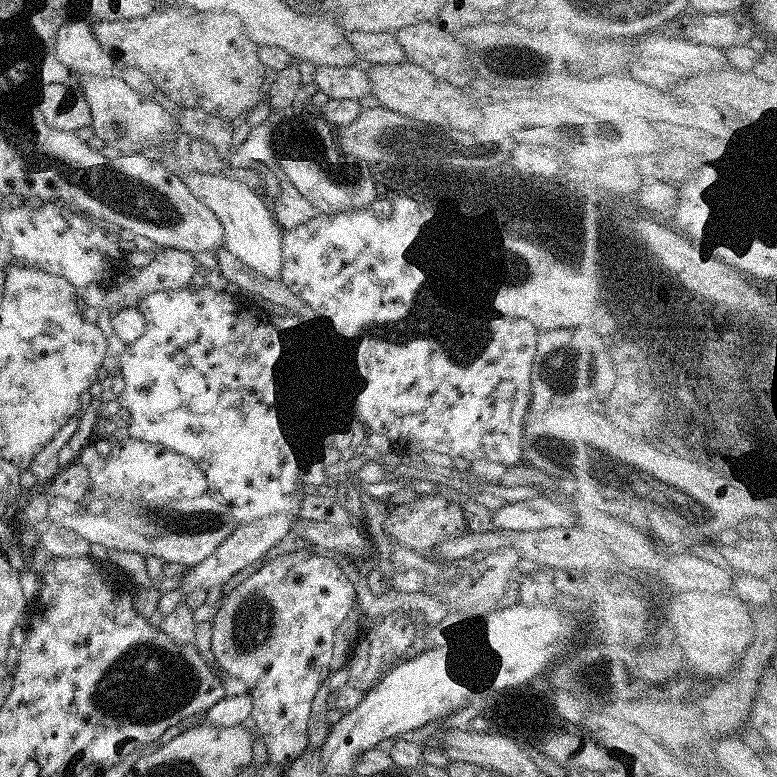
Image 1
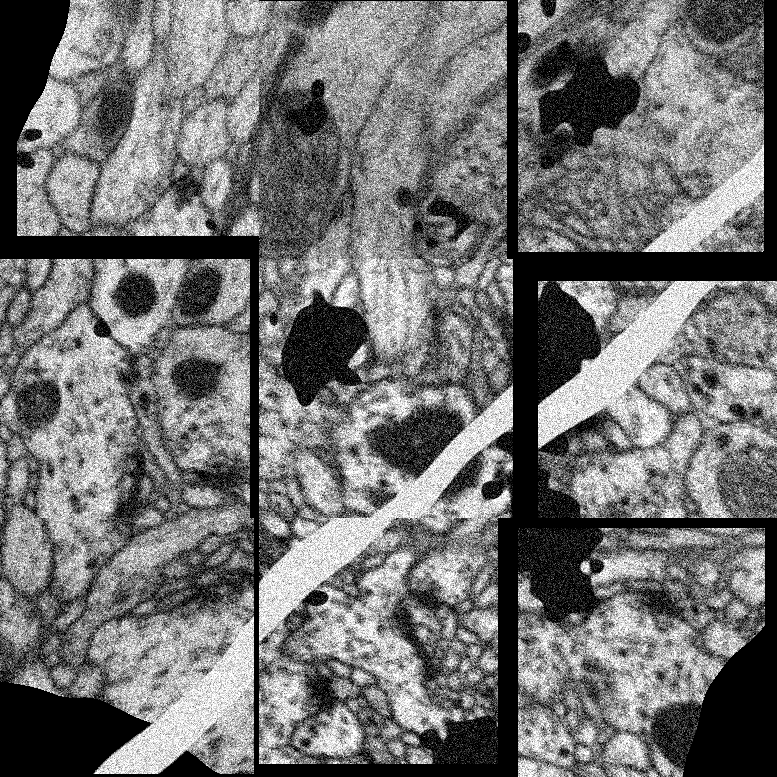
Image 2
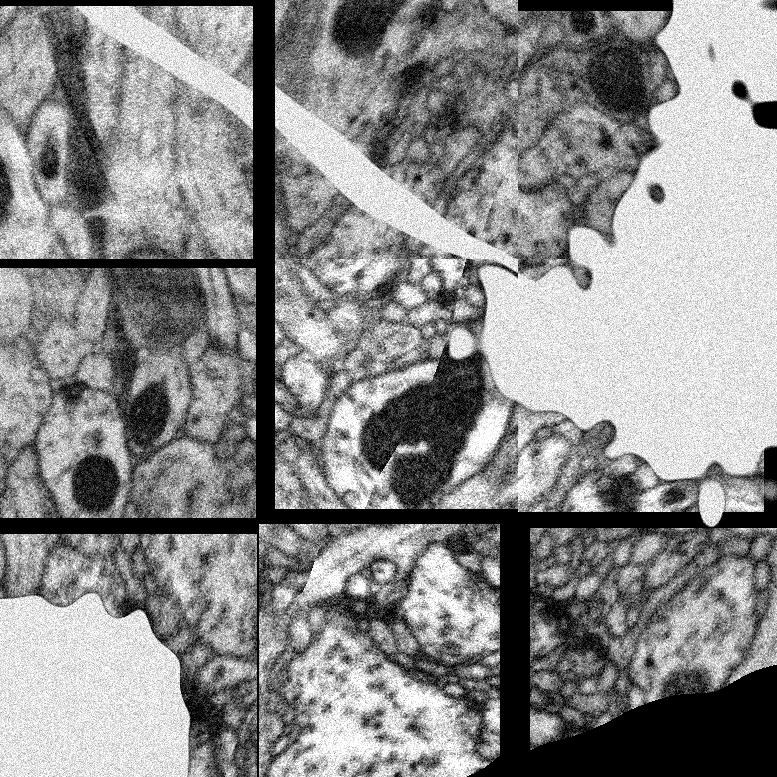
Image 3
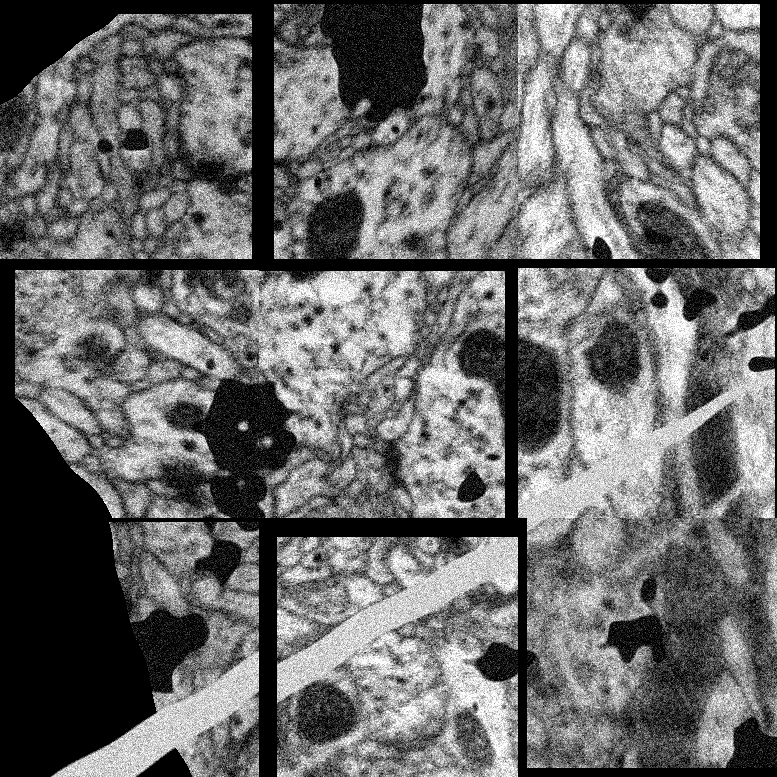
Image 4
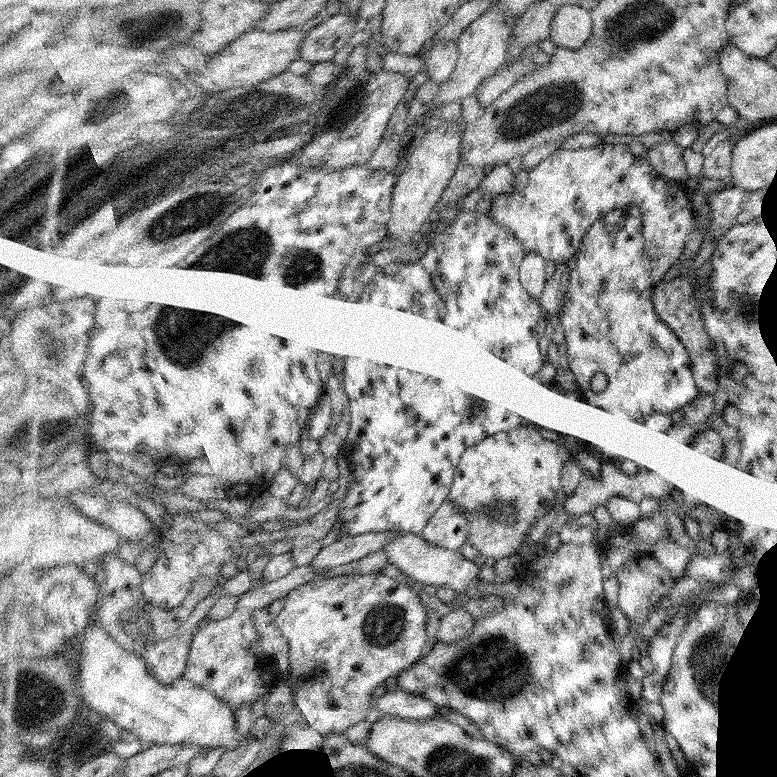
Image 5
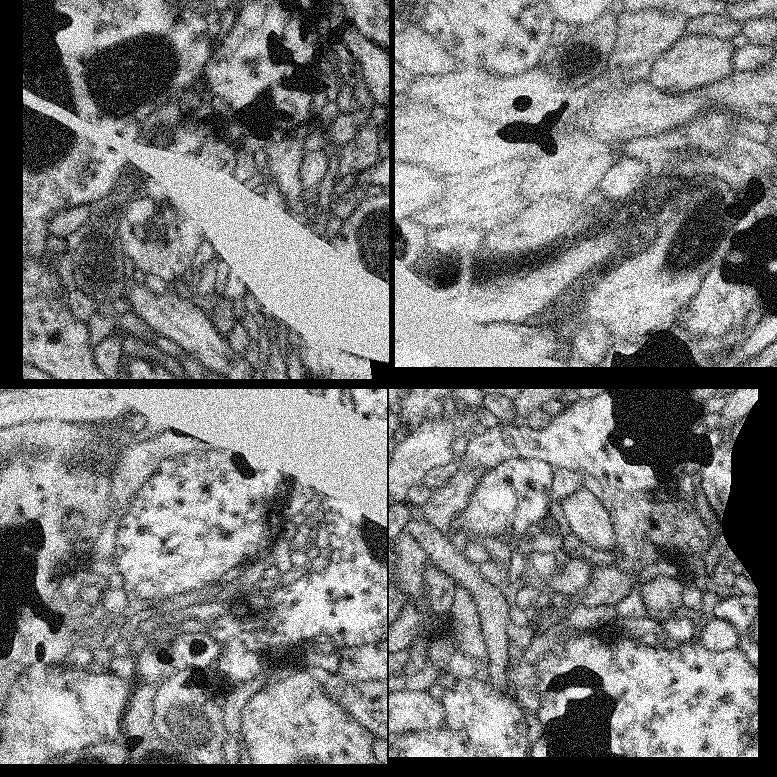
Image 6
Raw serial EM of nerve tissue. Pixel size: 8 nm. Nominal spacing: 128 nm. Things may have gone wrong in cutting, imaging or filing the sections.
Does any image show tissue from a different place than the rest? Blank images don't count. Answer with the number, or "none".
none

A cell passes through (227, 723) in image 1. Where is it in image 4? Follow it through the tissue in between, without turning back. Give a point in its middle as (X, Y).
(66, 407)

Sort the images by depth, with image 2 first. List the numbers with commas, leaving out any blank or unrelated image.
2, 3, 6, 4, 5, 1

